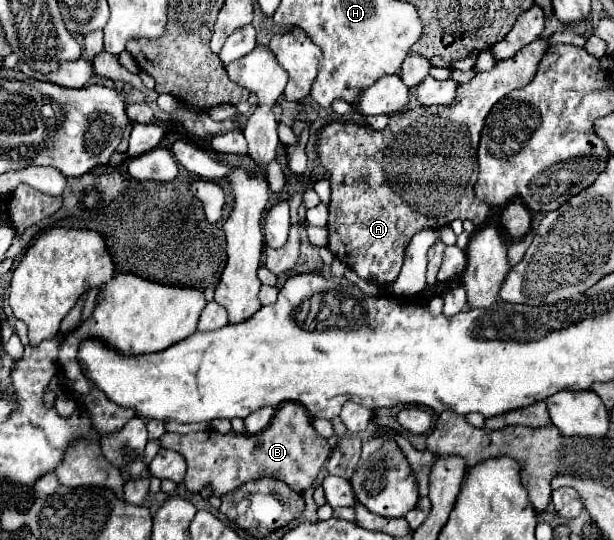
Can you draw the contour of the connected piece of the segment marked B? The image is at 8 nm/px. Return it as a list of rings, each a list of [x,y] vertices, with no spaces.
[[[297,402],[281,404],[269,426],[259,434],[219,434],[215,430],[195,434],[167,432],[161,436],[161,446],[179,452],[187,460],[183,484],[189,492],[199,494],[205,486],[211,486],[213,494],[219,498],[257,478],[277,478],[289,484],[295,492],[303,494],[313,486],[319,470],[331,456],[327,438],[315,432],[309,412]]]

